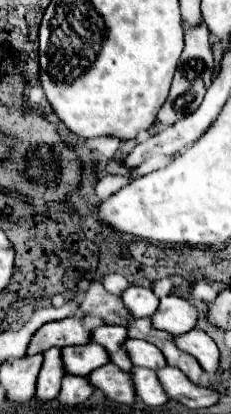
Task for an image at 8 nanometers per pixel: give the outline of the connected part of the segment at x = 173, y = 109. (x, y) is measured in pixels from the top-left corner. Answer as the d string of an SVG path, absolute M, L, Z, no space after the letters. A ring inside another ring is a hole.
M201 20L199 26L193 26L191 30L185 32L185 50L181 54L173 84L171 84L171 92L169 98L165 102L165 106L159 110L157 120L163 126L171 126L175 124L181 116L187 116L191 112L195 112L213 80L213 54L211 54L211 44L209 44L209 30L205 26L205 22Z

